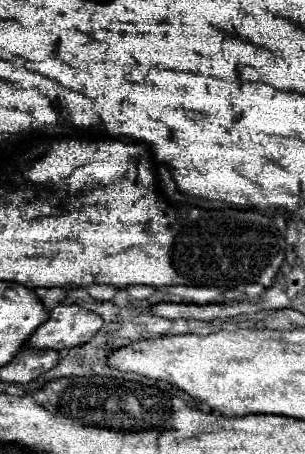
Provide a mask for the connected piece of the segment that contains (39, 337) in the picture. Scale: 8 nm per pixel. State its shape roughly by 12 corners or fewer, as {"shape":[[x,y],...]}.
{"shape":[[55,306],[25,346],[69,350],[103,320],[81,306]]}

